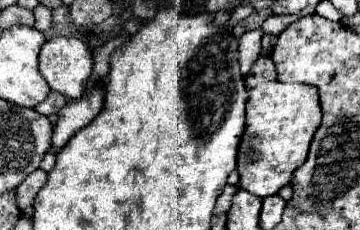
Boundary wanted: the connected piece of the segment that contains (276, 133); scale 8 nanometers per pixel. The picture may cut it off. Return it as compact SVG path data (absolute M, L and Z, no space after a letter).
M260 56L258 62L252 66L252 74L246 78L248 90L248 104L246 104L246 132L238 152L238 174L240 174L240 188L252 192L258 198L266 198L278 194L280 188L290 184L292 174L300 168L308 156L310 140L320 126L322 110L318 102L318 90L306 84L282 84L276 78L276 68L270 56Z

